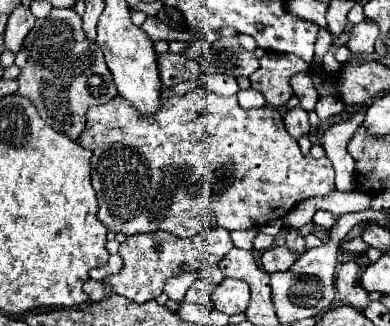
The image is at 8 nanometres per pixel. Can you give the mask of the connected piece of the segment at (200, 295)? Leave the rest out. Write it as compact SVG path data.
M197 280L185 294L183 302L191 302L191 304L201 304L211 308L211 290L215 288L215 284L211 284L209 280Z

